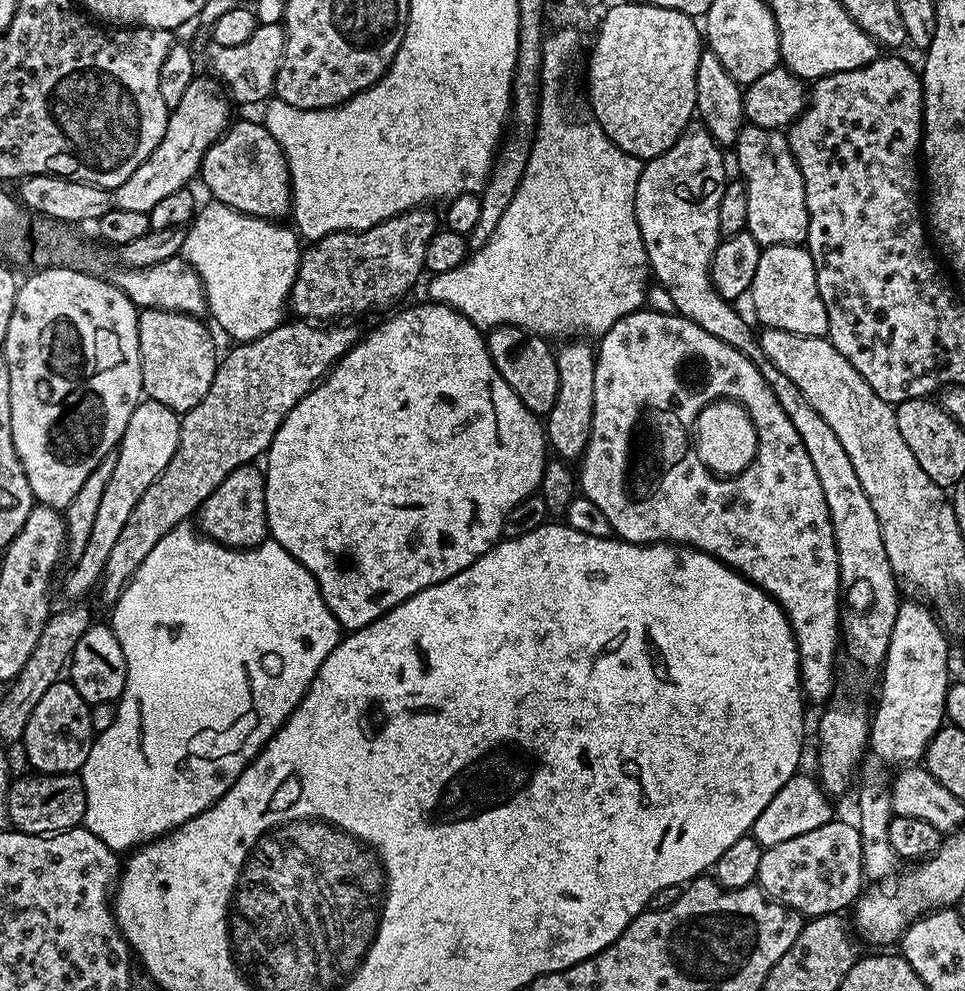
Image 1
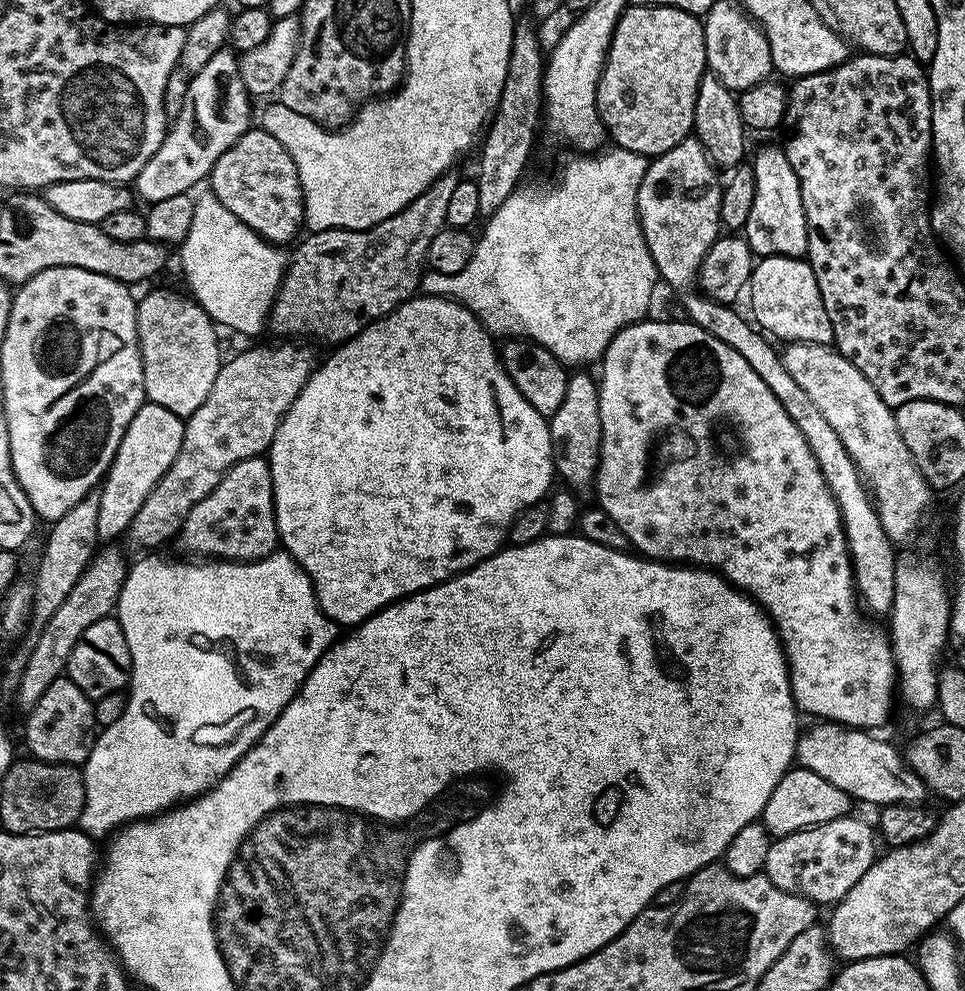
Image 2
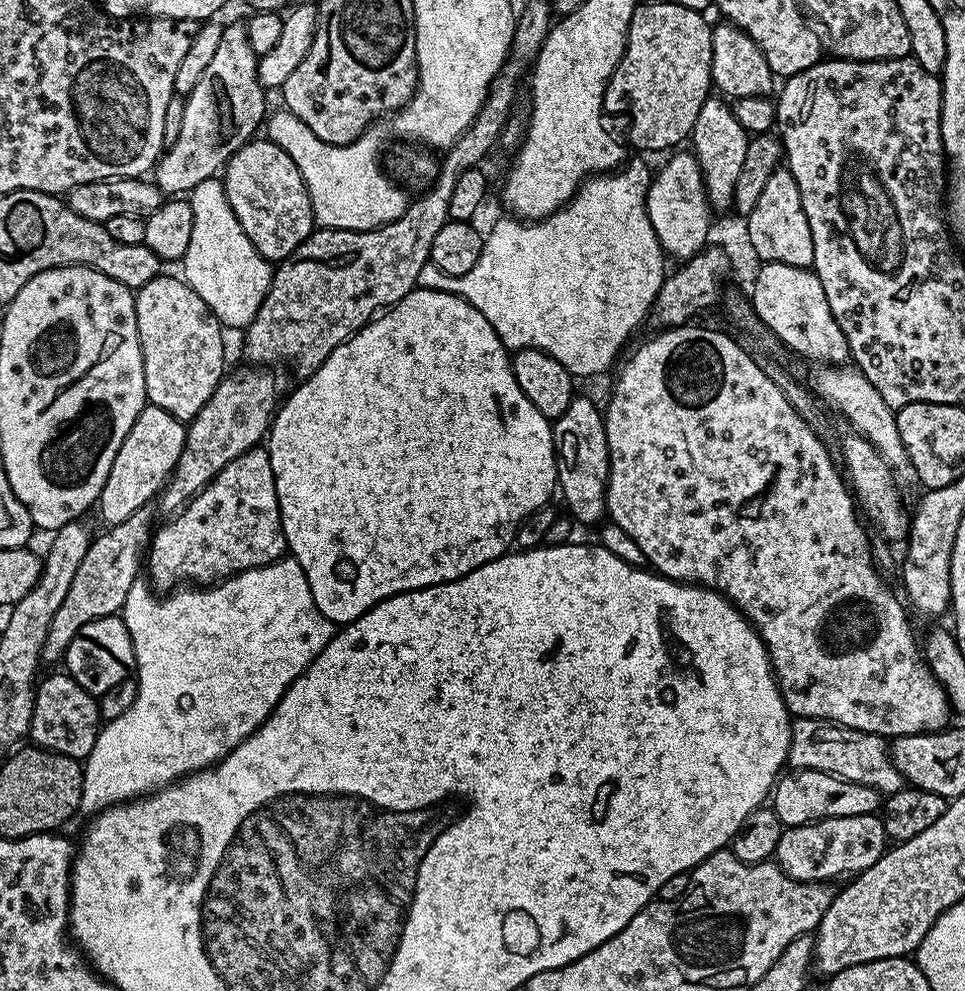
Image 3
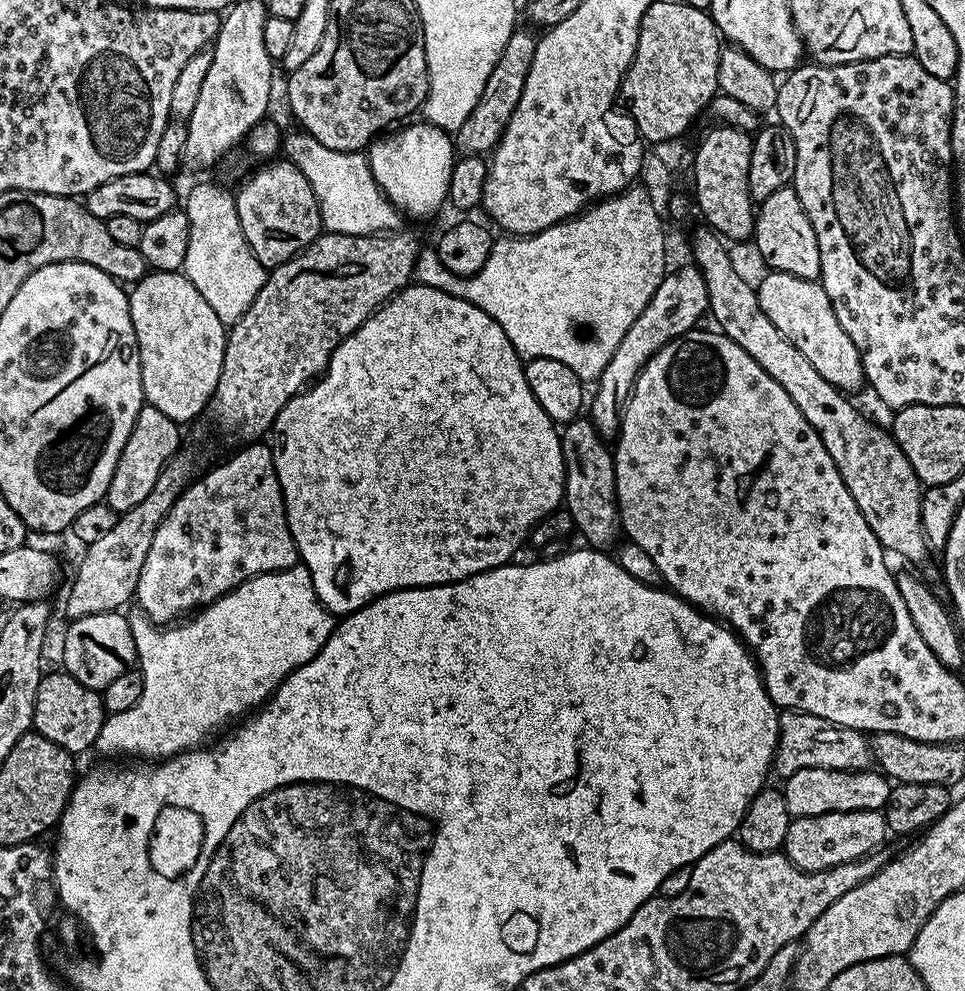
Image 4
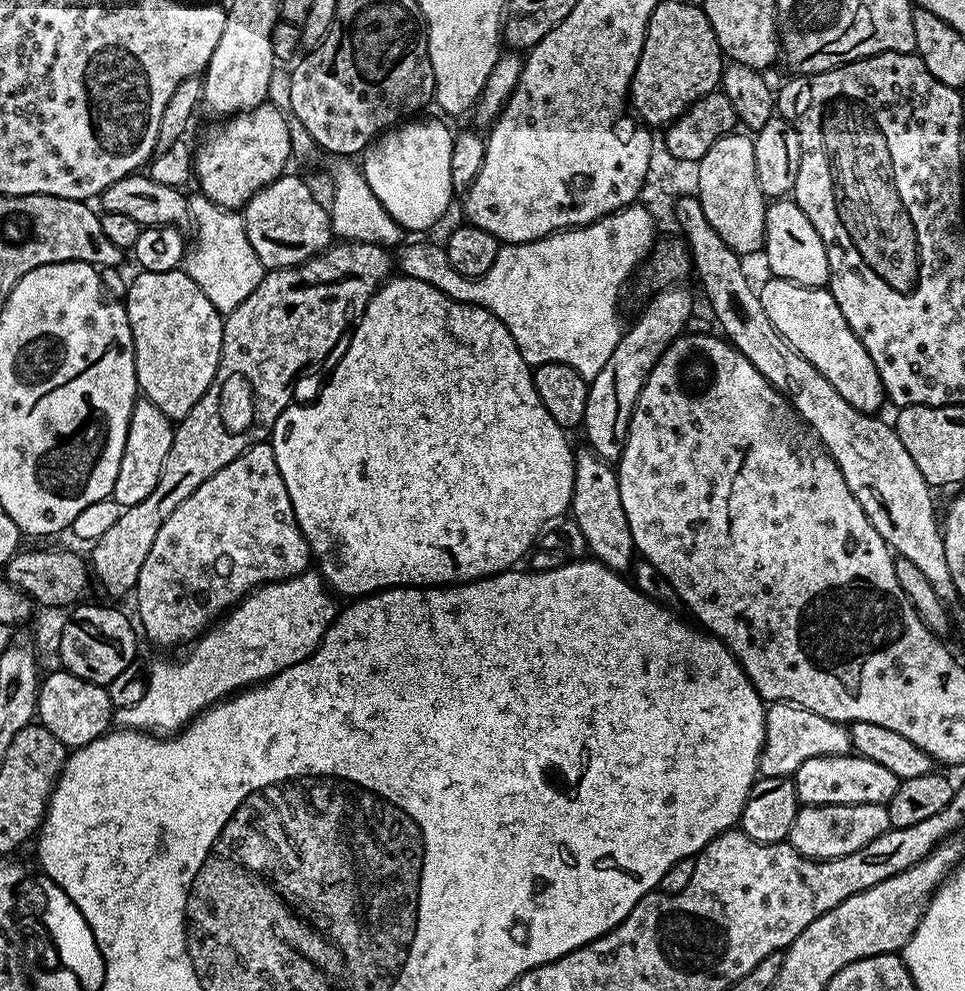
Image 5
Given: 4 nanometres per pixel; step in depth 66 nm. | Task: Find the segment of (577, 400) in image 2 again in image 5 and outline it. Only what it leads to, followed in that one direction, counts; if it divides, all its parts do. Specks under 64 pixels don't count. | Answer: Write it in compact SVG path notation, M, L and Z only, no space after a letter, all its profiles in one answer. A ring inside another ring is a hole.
M581 447L575 453L574 490L570 515L578 522L582 538L586 538L588 552L610 570L624 574L631 569L637 555L634 538L630 534L630 522L626 522L626 510L622 510L622 494L618 490L616 468L603 460L591 448Z

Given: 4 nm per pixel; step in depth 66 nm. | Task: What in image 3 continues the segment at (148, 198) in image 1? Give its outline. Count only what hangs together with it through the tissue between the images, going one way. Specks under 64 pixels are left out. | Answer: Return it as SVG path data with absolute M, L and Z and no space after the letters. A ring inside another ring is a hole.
M243 23L232 24L224 28L222 34L222 40L218 45L218 50L214 53L213 61L207 66L206 70L202 71L202 78L198 78L198 86L194 86L194 90L185 99L185 113L182 121L182 132L180 133L178 140L166 148L166 151L161 155L160 159L156 161L154 165L154 182L159 186L161 192L165 194L188 194L194 186L198 186L198 182L206 182L213 179L223 169L224 165L228 163L228 159L232 157L235 152L240 149L244 144L247 144L249 140L253 139L257 135L256 127L259 126L263 120L266 120L266 112L264 116L264 95L266 95L265 89L261 87L259 82L259 75L256 72L257 59L254 54L254 50L250 48L250 42L248 41L248 30Z

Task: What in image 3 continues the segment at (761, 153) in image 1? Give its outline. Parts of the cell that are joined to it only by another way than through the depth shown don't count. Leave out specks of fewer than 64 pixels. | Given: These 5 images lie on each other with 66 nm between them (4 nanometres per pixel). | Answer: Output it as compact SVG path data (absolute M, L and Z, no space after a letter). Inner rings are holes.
M781 166L774 174L770 174L770 182L762 189L758 203L746 218L749 226L750 243L762 262L782 262L786 266L811 268L814 262L814 238L810 238L810 222L806 222L806 210L802 210L802 198L798 190L798 182L789 174L787 167Z

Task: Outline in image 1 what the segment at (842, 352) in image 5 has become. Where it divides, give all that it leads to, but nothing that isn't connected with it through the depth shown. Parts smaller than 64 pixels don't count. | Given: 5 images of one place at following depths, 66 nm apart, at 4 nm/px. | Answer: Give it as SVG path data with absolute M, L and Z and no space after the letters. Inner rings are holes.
M770 244L761 251L758 271L750 289L750 301L756 316L764 328L790 330L803 336L828 334L826 306L818 294L818 282L814 270L814 258L807 247L799 244Z

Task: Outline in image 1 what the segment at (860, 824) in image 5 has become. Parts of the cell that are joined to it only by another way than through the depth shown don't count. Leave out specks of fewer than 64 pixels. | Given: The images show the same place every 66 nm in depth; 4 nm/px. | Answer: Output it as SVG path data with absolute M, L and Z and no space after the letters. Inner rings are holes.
M840 818L826 822L826 826L818 826L818 830L798 834L798 838L790 838L787 842L778 842L778 846L765 848L762 862L758 862L756 875L756 884L769 898L778 901L782 906L793 908L805 918L834 916L843 913L843 908L851 909L862 891L865 880L859 827L855 823L847 824Z

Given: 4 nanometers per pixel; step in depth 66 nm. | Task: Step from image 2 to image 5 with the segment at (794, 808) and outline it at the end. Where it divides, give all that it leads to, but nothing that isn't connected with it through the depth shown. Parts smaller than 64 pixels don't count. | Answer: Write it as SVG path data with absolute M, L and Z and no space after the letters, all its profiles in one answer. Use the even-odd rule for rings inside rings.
M849 754L846 756L823 756L822 758L810 758L798 766L794 773L796 781L796 799L801 805L813 804L814 806L834 806L835 804L857 804L858 802L874 802L875 804L887 804L890 798L894 798L894 790L898 790L900 780L886 766L879 762L870 762L870 758Z

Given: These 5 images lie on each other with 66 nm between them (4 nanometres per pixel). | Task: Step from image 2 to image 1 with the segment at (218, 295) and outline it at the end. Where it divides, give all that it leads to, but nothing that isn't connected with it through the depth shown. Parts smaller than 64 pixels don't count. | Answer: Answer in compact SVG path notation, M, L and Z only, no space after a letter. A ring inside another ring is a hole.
M208 202L208 205L201 207L197 211L194 219L187 225L184 234L184 250L183 257L187 260L190 266L196 268L196 273L202 278L204 283L204 296L208 300L208 312L210 316L216 319L216 324L228 336L233 336L233 341L243 342L245 340L256 340L262 334L266 334L270 330L274 330L285 319L284 308L286 312L286 305L289 303L292 287L296 281L296 271L300 265L300 258L302 255L301 245L296 245L296 236L288 228L283 228L285 225L280 222L273 222L271 220L260 220L257 216L251 216L245 212L234 210L225 204L217 204L215 202Z

